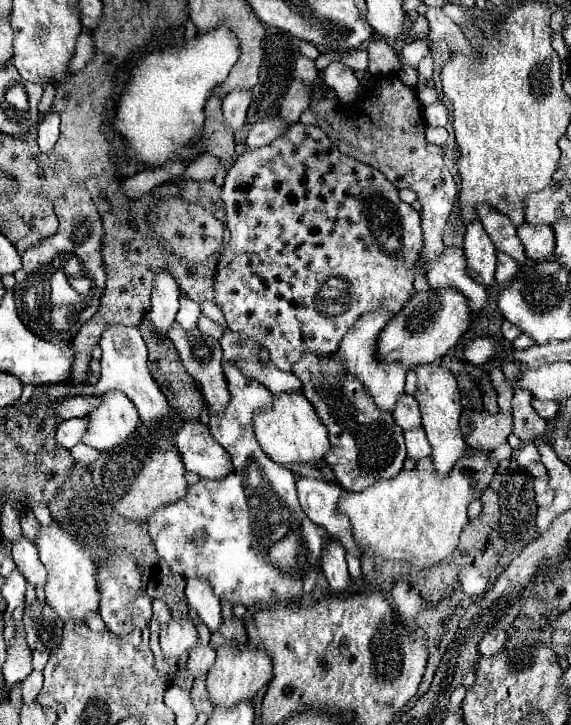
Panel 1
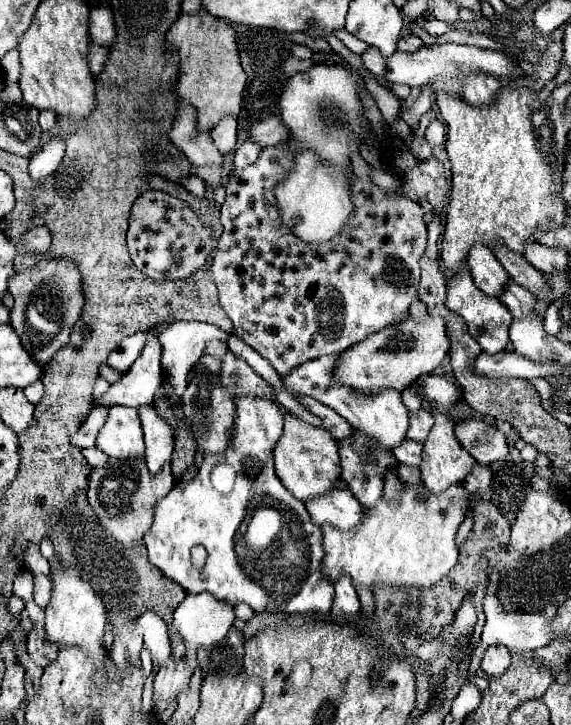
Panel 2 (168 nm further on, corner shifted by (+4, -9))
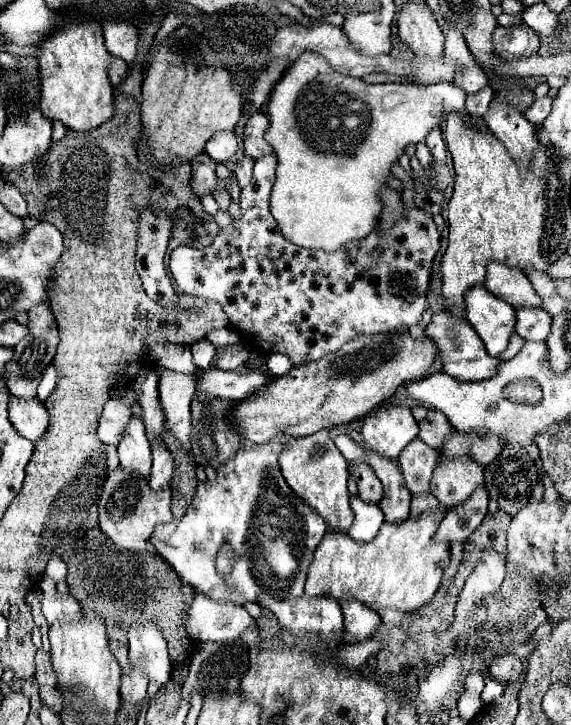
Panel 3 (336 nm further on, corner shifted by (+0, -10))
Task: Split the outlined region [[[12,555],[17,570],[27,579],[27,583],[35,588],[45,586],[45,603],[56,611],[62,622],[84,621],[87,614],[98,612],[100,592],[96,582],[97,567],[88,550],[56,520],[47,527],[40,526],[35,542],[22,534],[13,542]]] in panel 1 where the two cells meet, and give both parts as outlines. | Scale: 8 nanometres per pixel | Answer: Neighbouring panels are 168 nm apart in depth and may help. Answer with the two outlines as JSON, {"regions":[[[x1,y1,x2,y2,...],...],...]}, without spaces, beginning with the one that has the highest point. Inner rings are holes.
{"regions":[[[56,520,47,527,40,526,35,547,47,572,45,603,48,603,53,611,56,611,57,617,62,622,84,621,87,614,98,612,100,592,96,582,97,567,95,567,88,550,75,537,67,533,60,524,57,524]],[[22,534,13,542,12,555,17,570,27,579,27,583,31,583,35,588,45,586,47,572,40,561,35,542]]]}

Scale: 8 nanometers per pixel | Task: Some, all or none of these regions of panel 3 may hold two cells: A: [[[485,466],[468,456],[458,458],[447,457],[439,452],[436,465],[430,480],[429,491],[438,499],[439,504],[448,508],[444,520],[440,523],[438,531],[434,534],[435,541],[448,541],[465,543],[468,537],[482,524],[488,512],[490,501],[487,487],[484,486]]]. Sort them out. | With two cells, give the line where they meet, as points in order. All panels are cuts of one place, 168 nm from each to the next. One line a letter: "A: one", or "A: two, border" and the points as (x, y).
A: two, border (482, 484), (458, 505), (451, 506), (448, 509)

